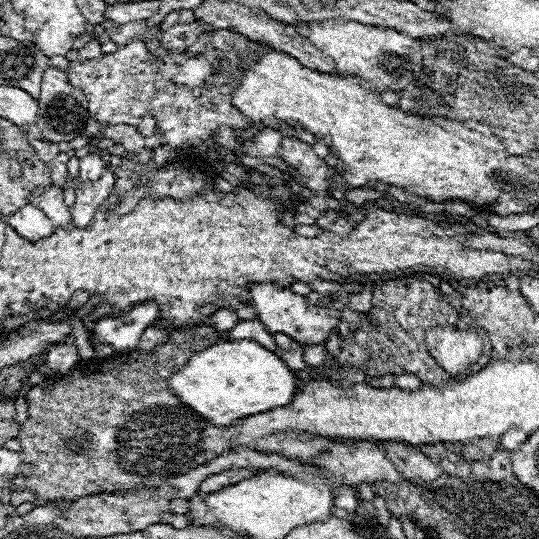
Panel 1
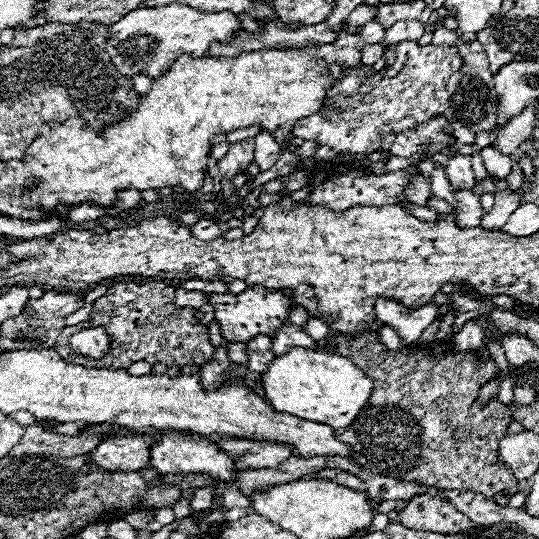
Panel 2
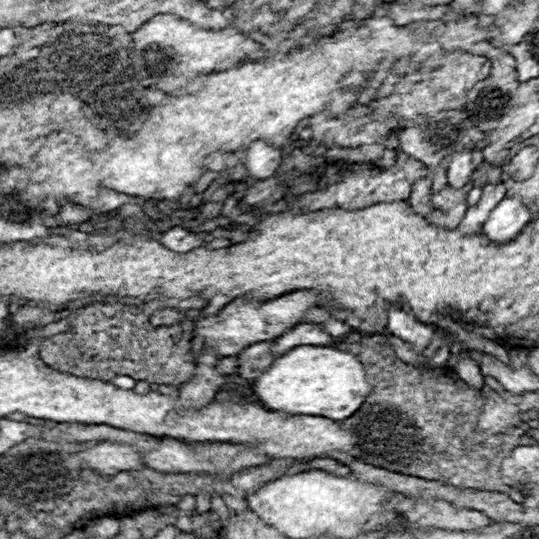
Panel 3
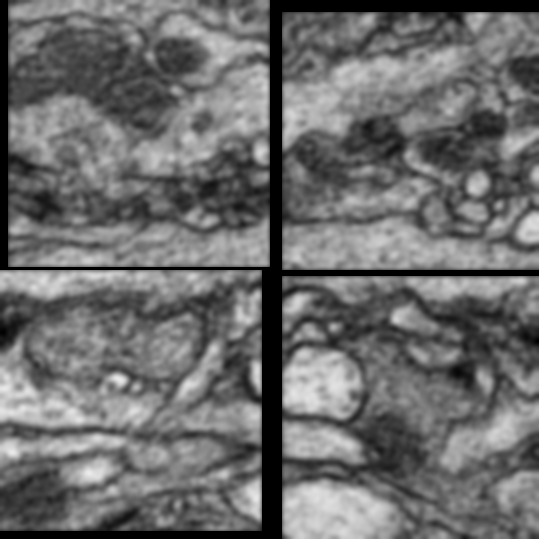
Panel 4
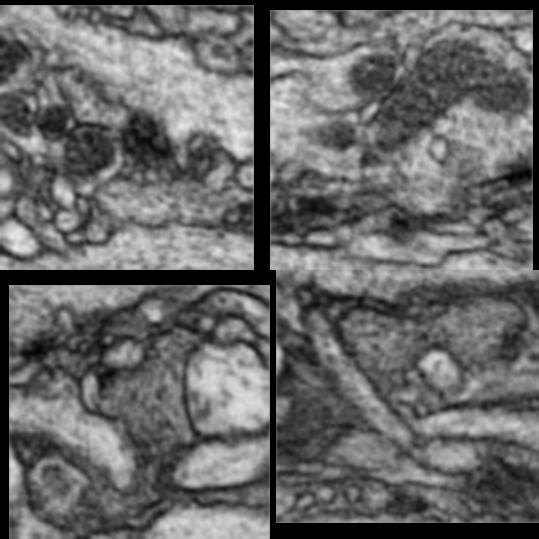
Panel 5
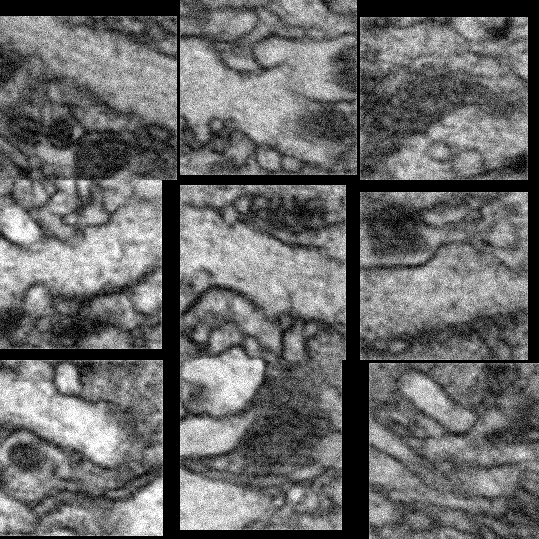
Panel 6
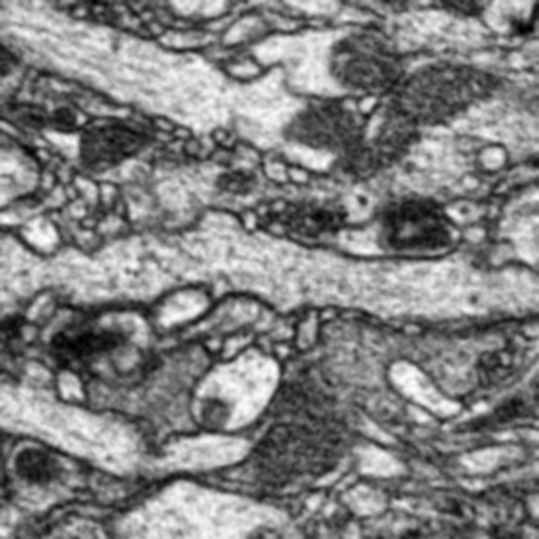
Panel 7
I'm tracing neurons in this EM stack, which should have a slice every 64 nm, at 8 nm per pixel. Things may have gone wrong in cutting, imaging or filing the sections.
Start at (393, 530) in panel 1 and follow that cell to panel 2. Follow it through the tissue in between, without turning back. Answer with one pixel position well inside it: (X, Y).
(163, 516)

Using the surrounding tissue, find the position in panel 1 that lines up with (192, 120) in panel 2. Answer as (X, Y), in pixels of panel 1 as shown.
(345, 128)

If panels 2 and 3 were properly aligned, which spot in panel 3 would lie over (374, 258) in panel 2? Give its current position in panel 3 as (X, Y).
(386, 260)

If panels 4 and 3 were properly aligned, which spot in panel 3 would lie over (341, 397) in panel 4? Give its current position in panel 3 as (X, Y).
(340, 397)

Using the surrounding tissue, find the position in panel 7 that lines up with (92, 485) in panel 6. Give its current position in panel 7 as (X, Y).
(101, 495)

